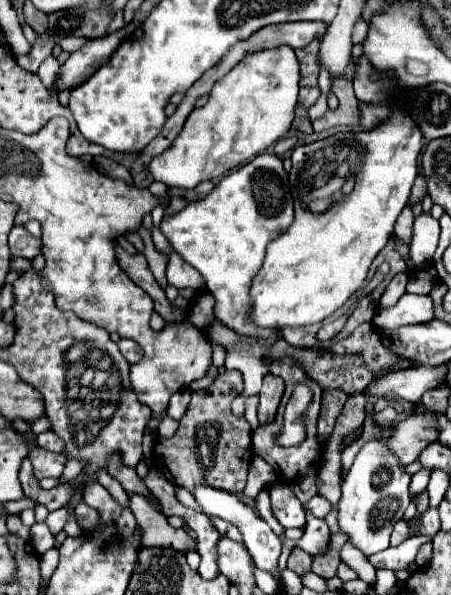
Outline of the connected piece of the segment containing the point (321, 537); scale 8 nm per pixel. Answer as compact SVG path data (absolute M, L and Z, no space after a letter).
M307 516L305 534L301 536L301 540L297 540L297 546L301 546L311 556L317 556L329 550L329 538L331 538L331 532L329 532L327 522L315 516Z

